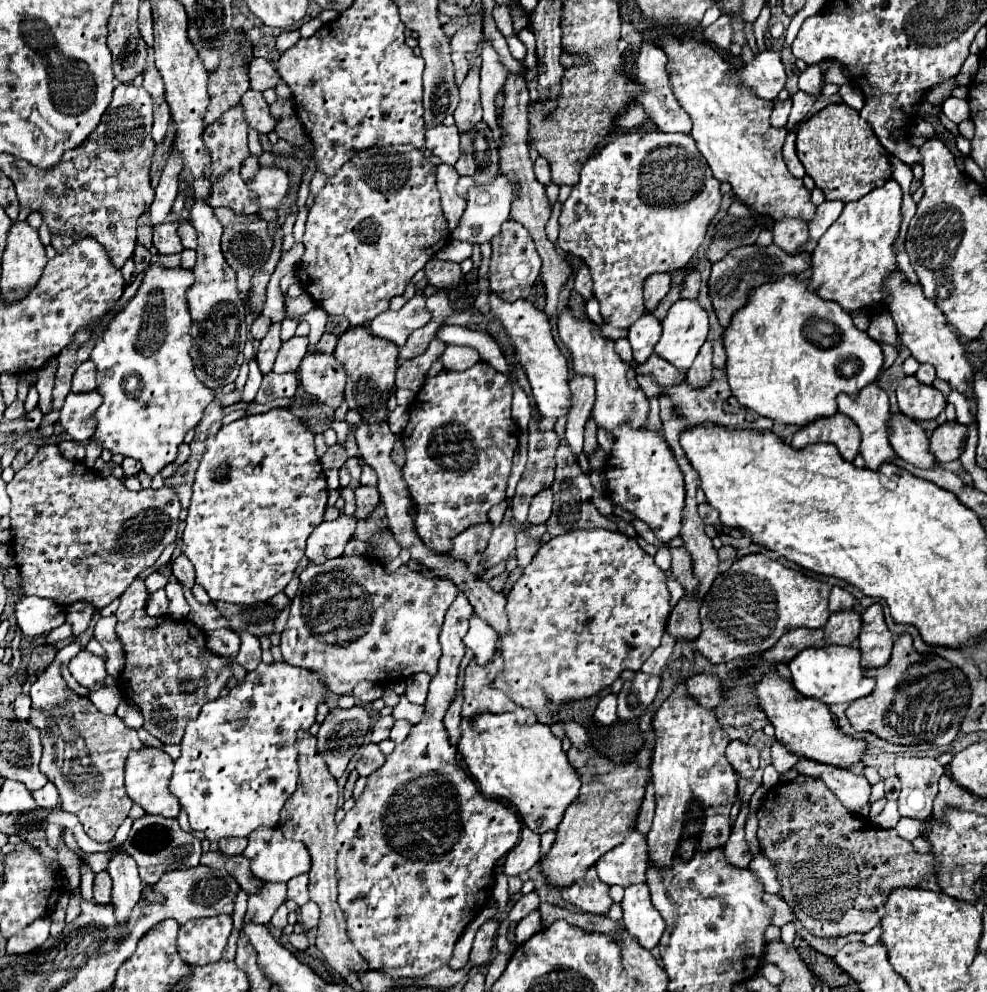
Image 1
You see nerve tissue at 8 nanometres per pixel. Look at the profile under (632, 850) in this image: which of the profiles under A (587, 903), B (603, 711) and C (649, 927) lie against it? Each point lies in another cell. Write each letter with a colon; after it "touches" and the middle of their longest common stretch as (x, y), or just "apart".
A: touches (600, 878)
B: apart
C: touches (634, 884)

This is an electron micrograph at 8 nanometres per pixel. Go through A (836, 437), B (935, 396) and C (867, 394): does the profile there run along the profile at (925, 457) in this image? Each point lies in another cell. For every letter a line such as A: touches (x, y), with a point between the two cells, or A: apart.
A: apart
B: touches (909, 417)
C: touches (888, 437)

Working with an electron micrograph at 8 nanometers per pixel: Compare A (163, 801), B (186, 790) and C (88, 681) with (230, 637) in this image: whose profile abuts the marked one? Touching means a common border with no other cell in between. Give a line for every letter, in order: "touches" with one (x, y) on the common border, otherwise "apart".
A: apart
B: apart
C: apart

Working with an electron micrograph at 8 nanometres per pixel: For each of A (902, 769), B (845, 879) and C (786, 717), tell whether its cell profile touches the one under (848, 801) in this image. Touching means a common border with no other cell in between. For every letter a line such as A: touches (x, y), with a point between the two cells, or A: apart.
A: apart
B: touches (834, 795)
C: touches (823, 763)

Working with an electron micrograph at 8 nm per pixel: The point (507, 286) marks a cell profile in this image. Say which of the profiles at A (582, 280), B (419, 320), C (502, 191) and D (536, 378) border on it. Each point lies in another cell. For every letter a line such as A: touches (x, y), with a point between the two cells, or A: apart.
A: apart
B: apart
C: touches (500, 230)
D: touches (507, 300)

